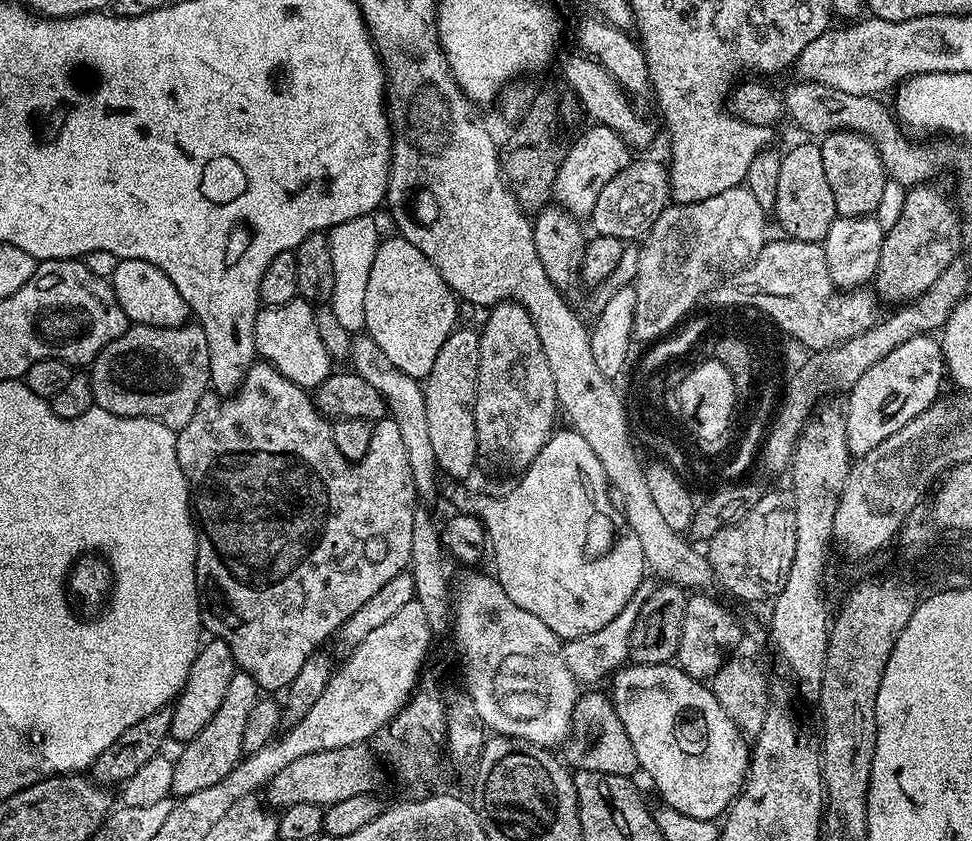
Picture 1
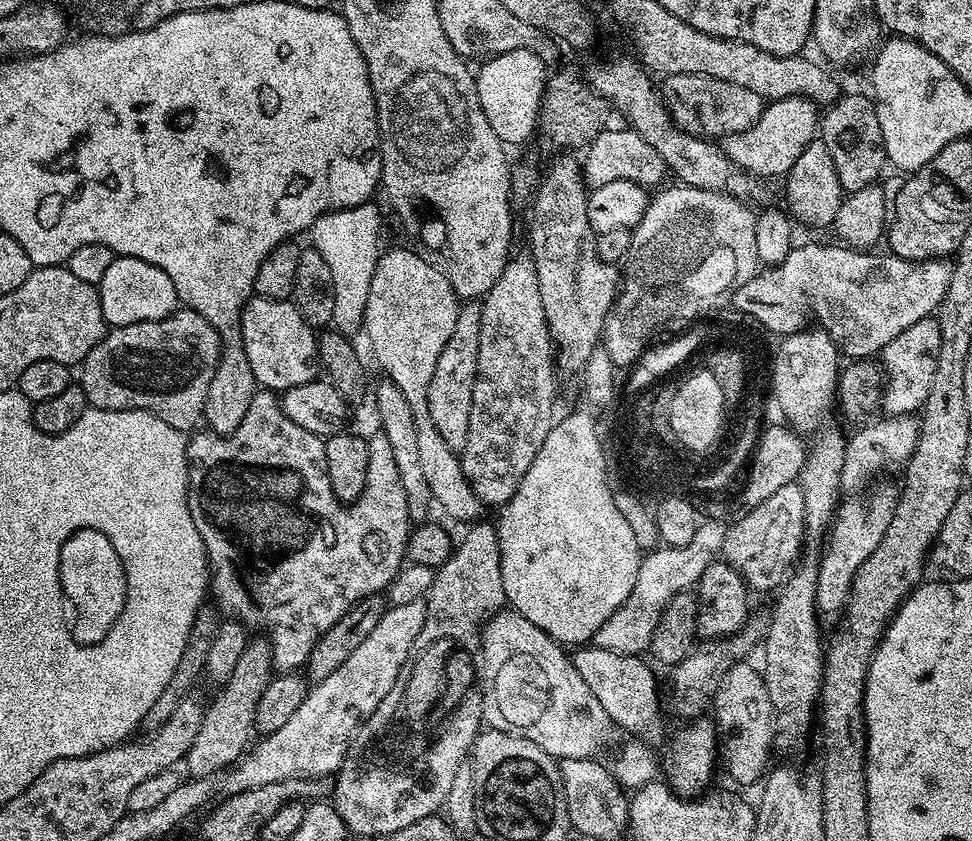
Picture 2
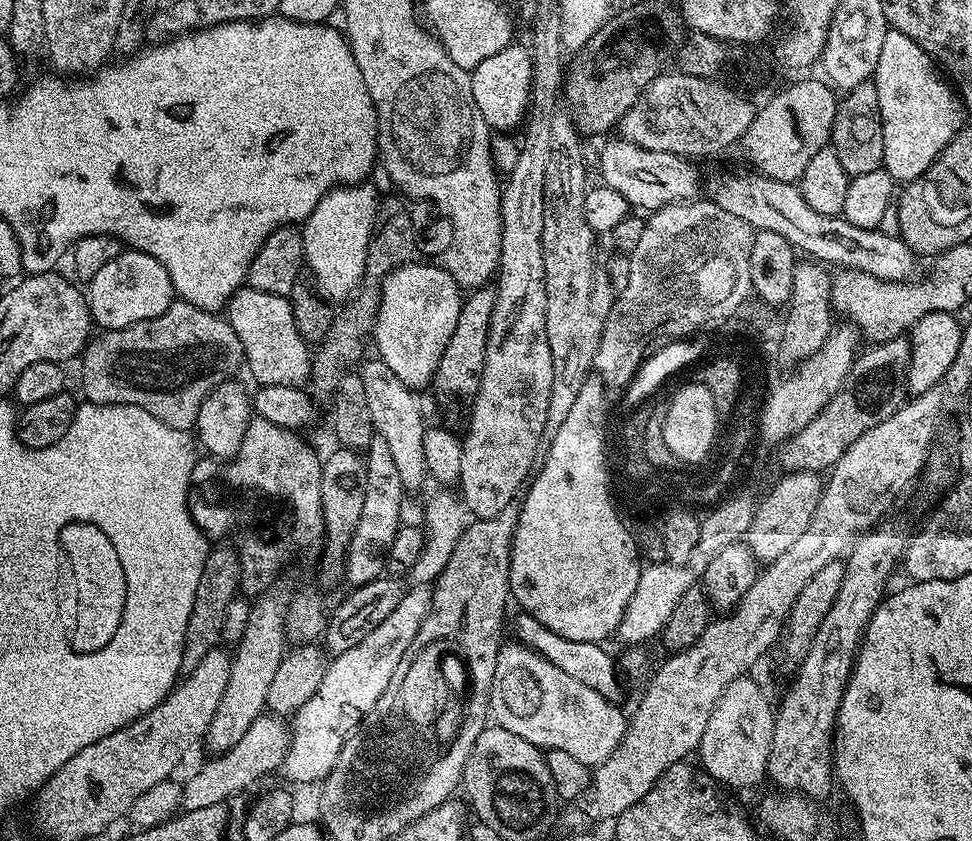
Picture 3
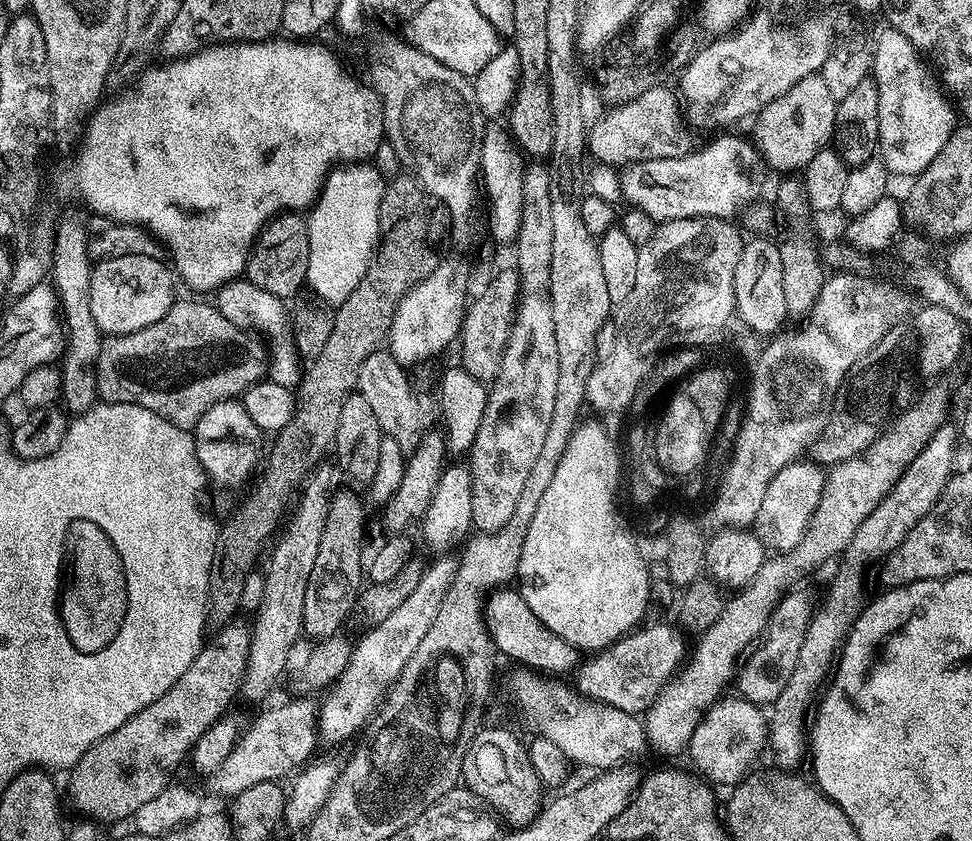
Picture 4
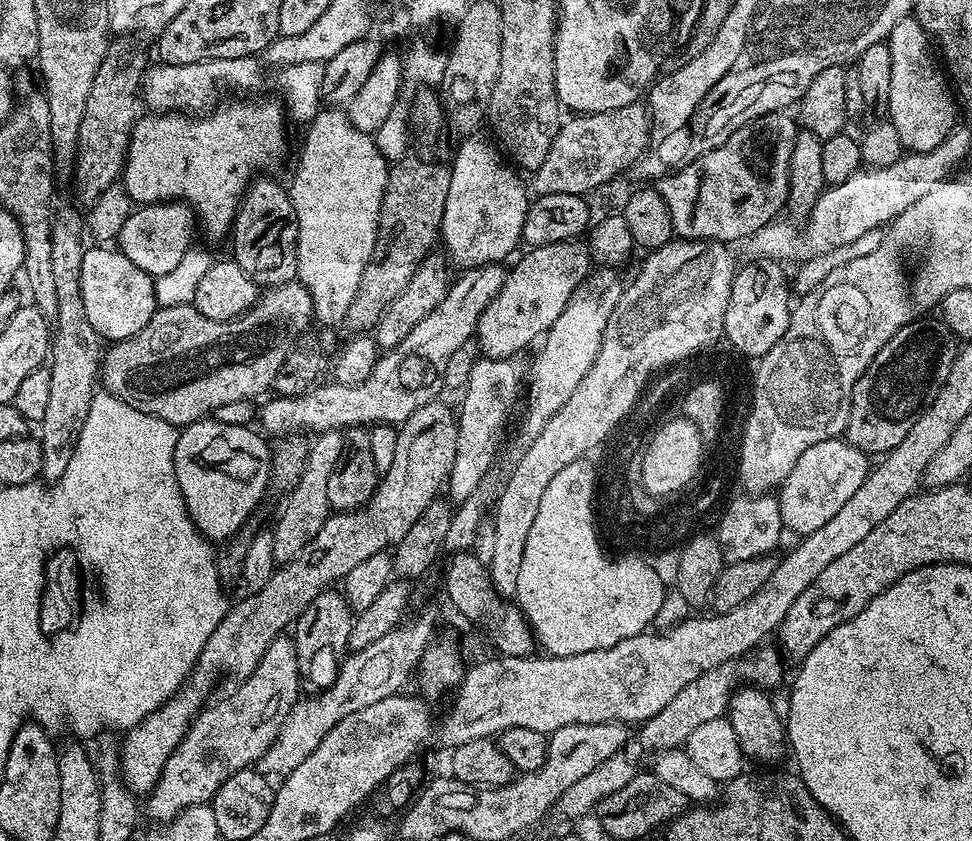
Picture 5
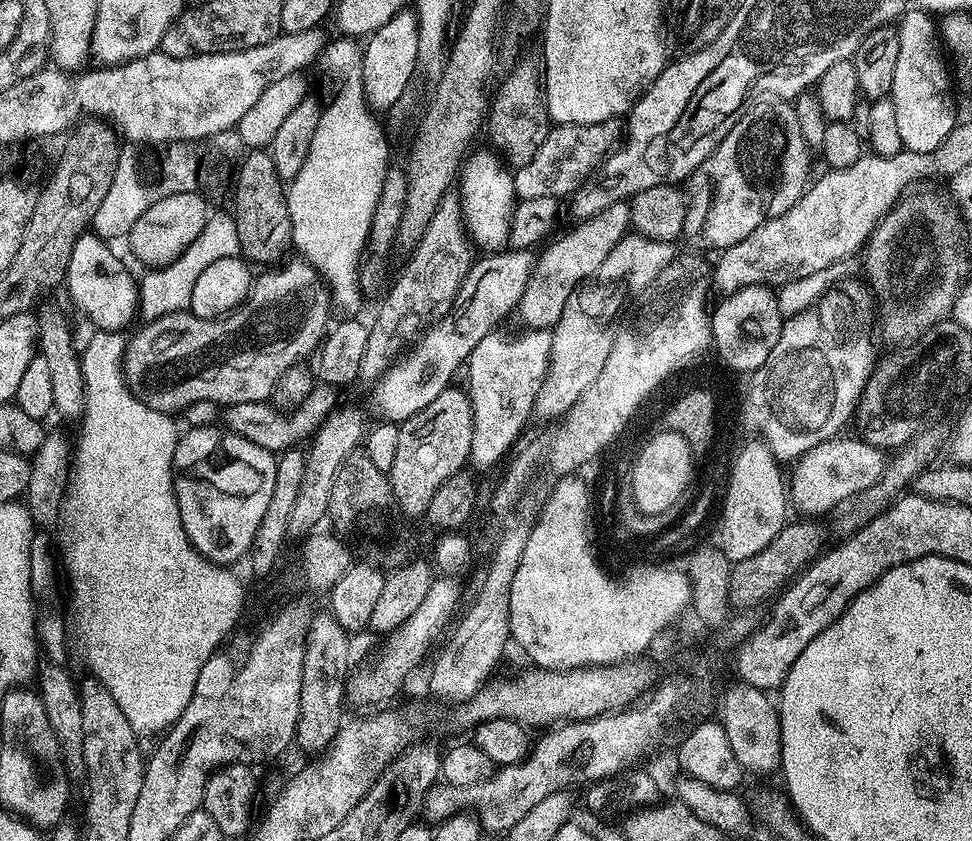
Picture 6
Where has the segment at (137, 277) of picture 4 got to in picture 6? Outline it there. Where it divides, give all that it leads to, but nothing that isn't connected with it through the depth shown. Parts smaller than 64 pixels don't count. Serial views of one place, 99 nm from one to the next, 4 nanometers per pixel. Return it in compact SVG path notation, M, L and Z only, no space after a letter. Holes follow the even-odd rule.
M83 234L74 242L74 250L70 254L70 266L66 289L72 300L96 323L95 327L105 331L119 331L138 314L140 294L138 280L128 273L128 268L108 249L104 240L96 236Z

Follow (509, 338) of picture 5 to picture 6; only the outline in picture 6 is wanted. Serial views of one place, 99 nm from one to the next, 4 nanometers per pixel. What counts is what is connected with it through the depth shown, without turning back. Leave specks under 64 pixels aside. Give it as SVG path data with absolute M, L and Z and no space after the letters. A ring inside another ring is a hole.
M628 200L614 202L606 210L602 210L589 220L575 225L573 232L556 240L535 261L532 277L528 279L526 290L522 294L518 308L530 320L531 325L551 329L562 318L562 310L566 310L566 302L570 302L570 294L583 280L587 280L606 262L606 254L618 246L622 237L629 235L632 228L632 210Z

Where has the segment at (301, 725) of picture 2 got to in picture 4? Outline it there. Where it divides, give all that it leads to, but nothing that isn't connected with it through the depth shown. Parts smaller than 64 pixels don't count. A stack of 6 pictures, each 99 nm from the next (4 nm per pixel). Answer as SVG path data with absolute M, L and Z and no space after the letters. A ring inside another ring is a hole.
M450 554L437 555L440 557L425 567L418 587L387 618L372 624L369 632L360 641L355 641L350 662L331 689L332 696L318 708L318 732L323 739L325 736L330 743L336 744L339 740L350 737L359 728L361 731L375 716L377 705L385 699L402 666L410 662L410 654L418 650L422 637L426 630L430 630L434 617L446 599L446 590L450 590L454 582L460 561L455 555L446 555Z

